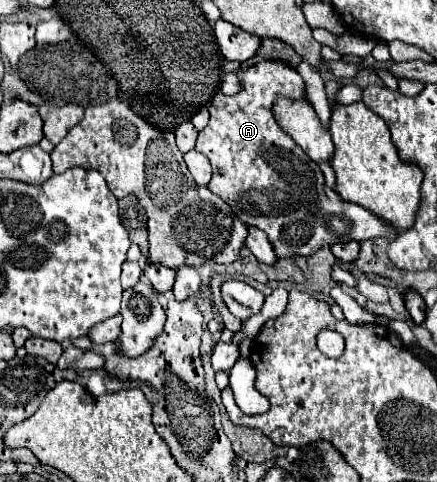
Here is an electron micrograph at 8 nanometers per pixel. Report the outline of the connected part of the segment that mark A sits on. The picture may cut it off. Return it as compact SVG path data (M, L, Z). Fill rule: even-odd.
M264 60L246 70L238 70L242 92L236 96L216 93L207 103L210 122L200 130L196 150L206 154L212 164L212 180L208 190L218 194L232 212L246 224L266 232L276 256L312 256L322 246L338 242L362 242L372 236L396 238L398 232L386 222L370 214L358 204L336 198L326 192L324 176L316 162L312 162L302 148L280 132L272 120L272 100L276 96L306 96L306 86L300 74L284 62Z

